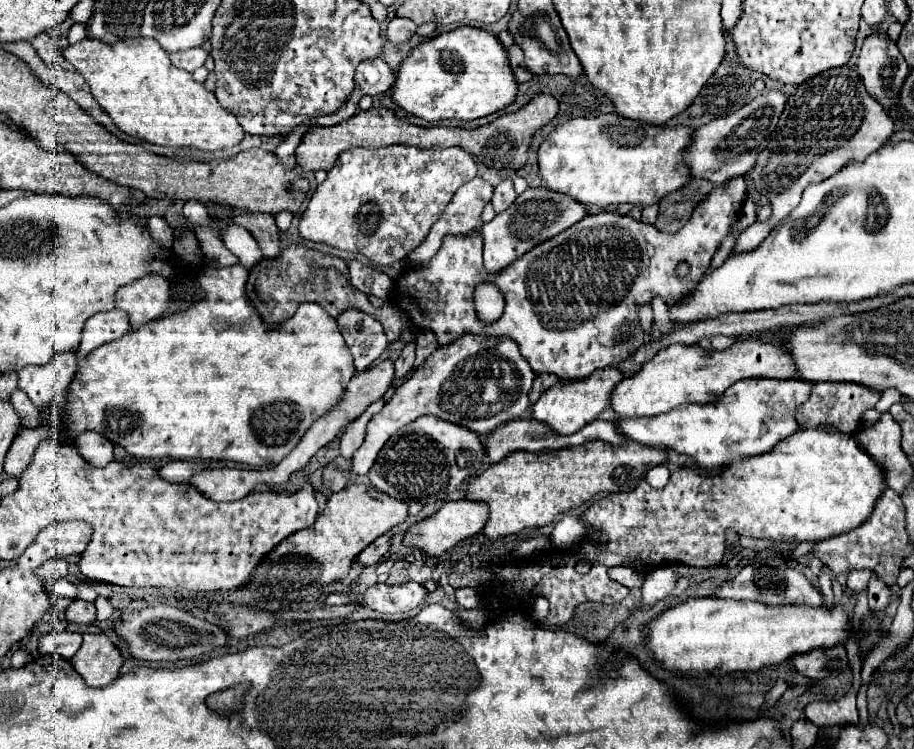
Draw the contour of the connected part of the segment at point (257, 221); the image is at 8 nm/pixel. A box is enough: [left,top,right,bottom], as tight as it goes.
[225,213,281,257]

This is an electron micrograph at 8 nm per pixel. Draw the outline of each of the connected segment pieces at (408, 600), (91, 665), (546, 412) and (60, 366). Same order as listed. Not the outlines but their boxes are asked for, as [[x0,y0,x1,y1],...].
[[327,581,428,613],[71,635,123,687],[533,367,623,435],[19,351,75,409]]

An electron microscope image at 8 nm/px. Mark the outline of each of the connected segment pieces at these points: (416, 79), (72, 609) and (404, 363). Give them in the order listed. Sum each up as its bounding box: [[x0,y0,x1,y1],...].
[[391,27,517,119],[65,601,97,625],[393,343,415,379]]

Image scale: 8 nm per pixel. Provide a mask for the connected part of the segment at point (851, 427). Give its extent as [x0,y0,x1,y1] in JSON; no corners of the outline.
[795,381,881,435]

